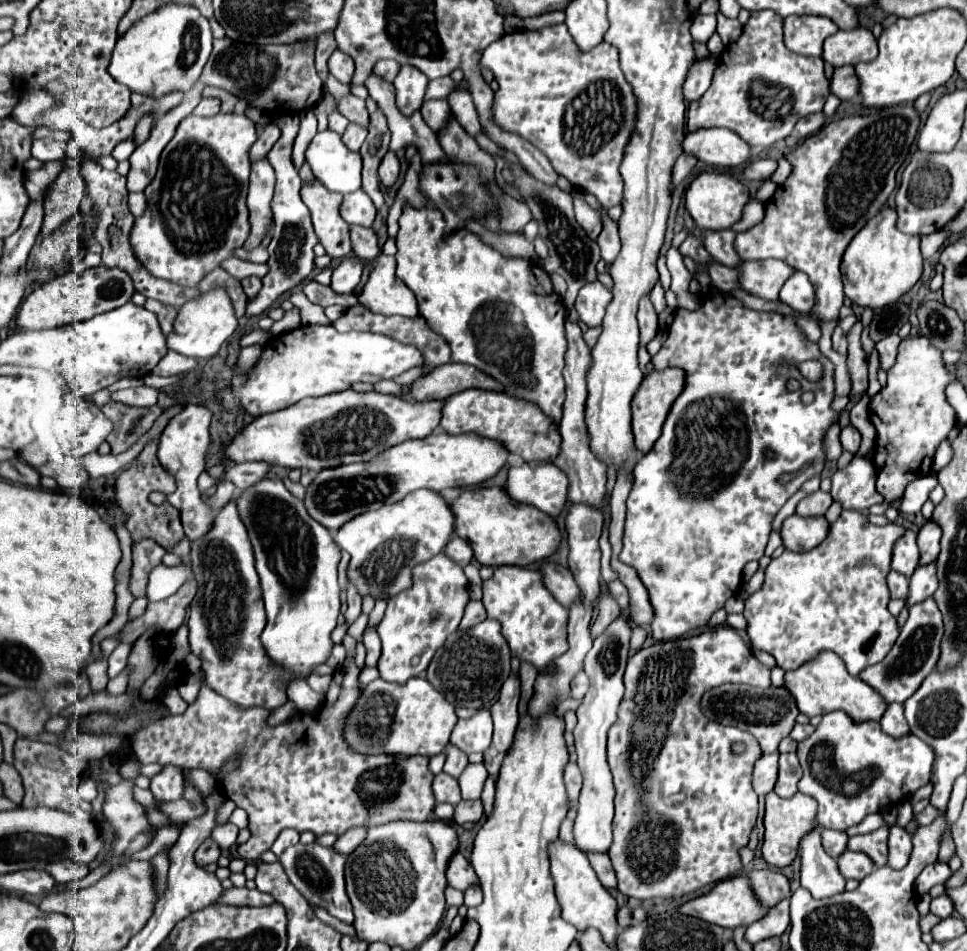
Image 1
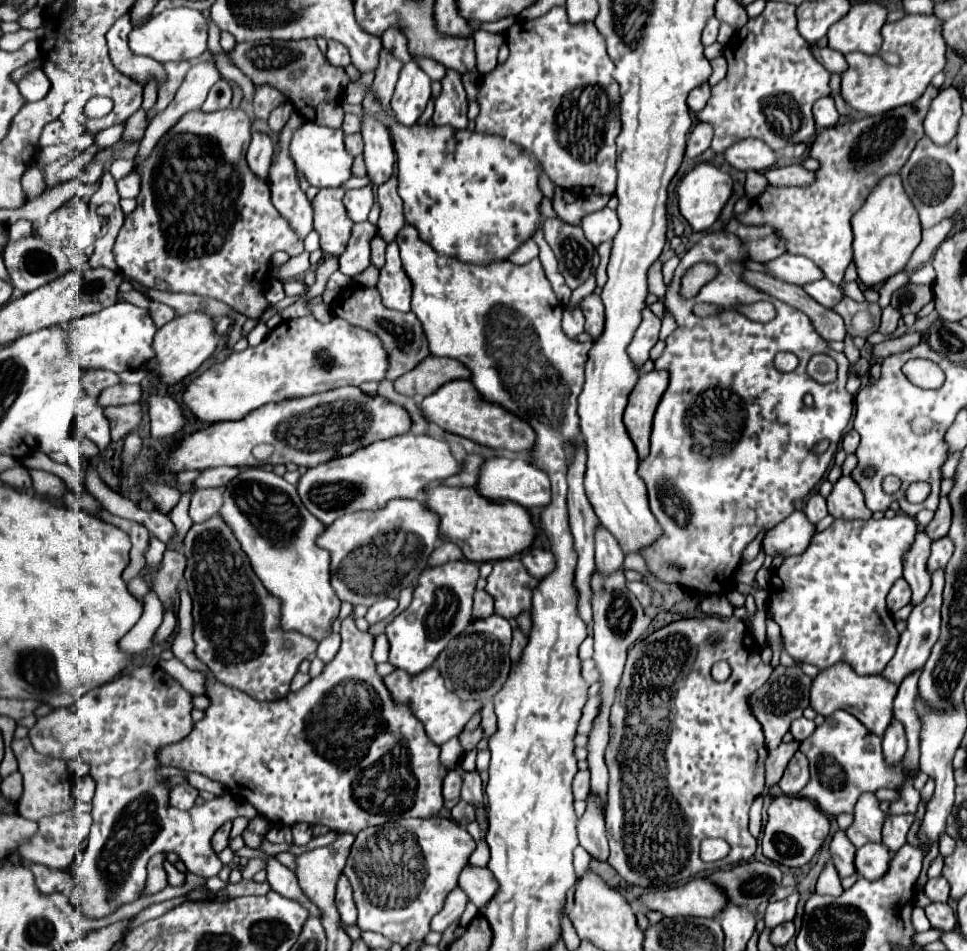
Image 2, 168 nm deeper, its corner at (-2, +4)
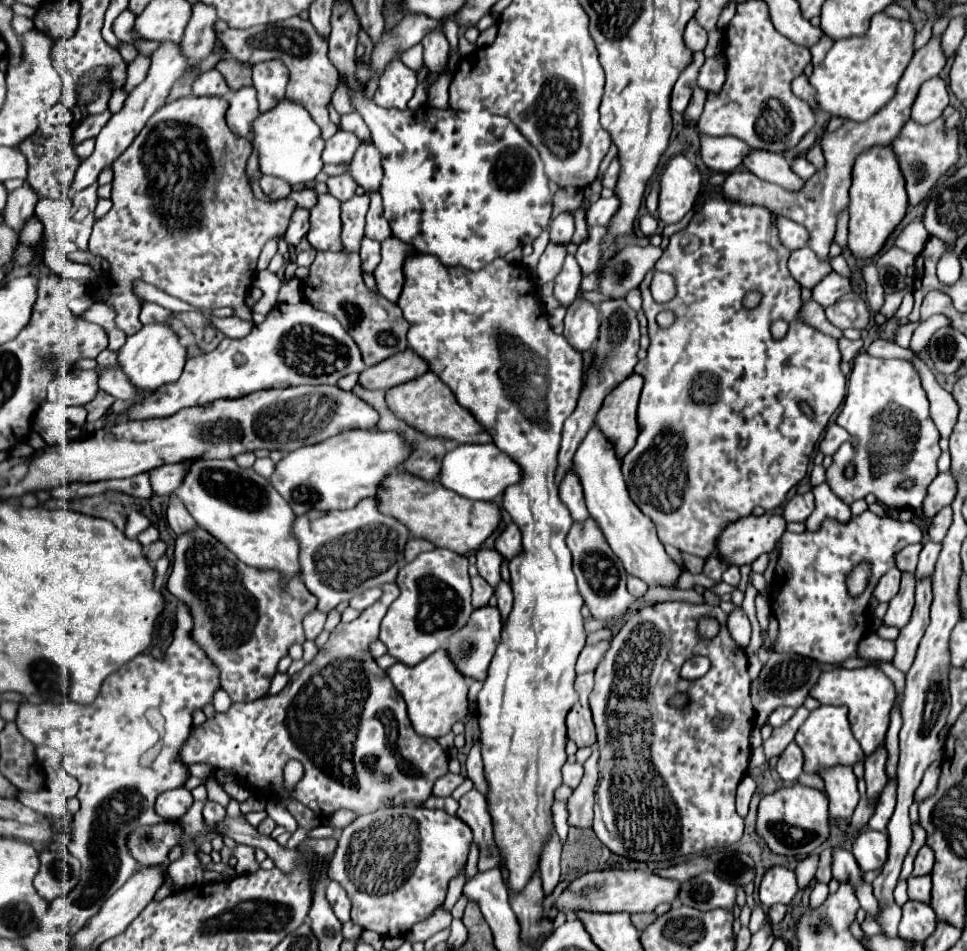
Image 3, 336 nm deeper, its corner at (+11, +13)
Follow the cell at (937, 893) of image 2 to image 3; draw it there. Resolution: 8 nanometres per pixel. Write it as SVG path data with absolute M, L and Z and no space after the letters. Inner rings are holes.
M923 846L919 852L917 852L917 858L915 858L915 870L913 874L927 874L933 870L933 850L929 846Z

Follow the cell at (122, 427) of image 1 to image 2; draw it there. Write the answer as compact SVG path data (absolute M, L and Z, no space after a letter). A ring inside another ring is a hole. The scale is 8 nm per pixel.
M138 403L122 407L106 407L104 417L110 421L112 441L120 441L142 423L142 407Z

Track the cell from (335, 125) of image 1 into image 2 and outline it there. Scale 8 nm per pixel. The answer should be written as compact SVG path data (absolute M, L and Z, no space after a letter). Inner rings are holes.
M346 113L346 115L344 115L344 123L342 123L342 131L344 131L346 135L358 133L358 131L360 131L360 117Z

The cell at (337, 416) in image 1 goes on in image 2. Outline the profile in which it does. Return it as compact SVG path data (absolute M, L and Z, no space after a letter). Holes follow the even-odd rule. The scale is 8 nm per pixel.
M338 387L302 399L286 399L264 405L240 421L212 423L210 427L188 435L166 457L164 465L170 473L180 473L186 469L202 471L220 465L258 467L262 463L252 455L252 449L260 443L270 443L276 447L276 451L268 463L296 463L314 467L336 457L348 457L370 443L404 435L412 429L412 423L410 413L398 403L392 403L380 395L368 395L360 391L360 387Z

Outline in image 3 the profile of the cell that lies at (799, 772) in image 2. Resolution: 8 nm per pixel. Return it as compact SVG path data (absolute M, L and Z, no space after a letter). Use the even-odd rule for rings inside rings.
M791 742L783 750L775 770L777 770L777 774L781 776L783 782L795 782L799 778L799 774L803 772L803 752L795 742Z

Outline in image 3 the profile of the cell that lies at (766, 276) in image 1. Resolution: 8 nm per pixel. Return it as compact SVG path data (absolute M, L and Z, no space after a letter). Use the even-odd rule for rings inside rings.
M801 248L791 252L789 256L789 272L791 276L803 286L803 288L813 288L819 284L833 268L829 266L827 260L819 260L817 254L811 248Z

